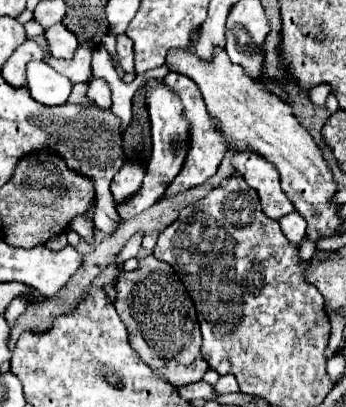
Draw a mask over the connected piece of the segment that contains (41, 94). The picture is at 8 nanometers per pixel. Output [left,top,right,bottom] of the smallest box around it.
[26,60,72,106]

